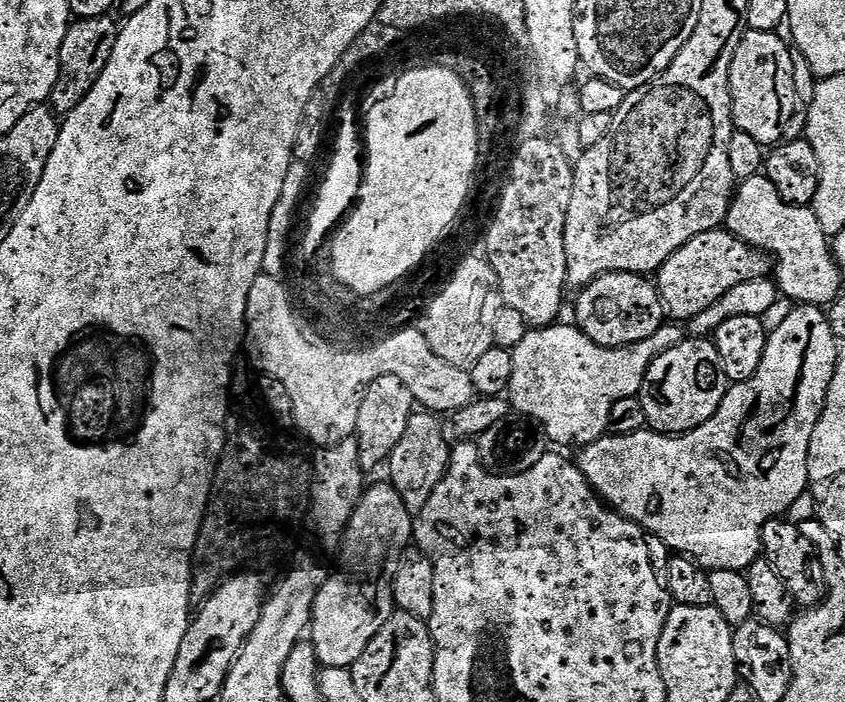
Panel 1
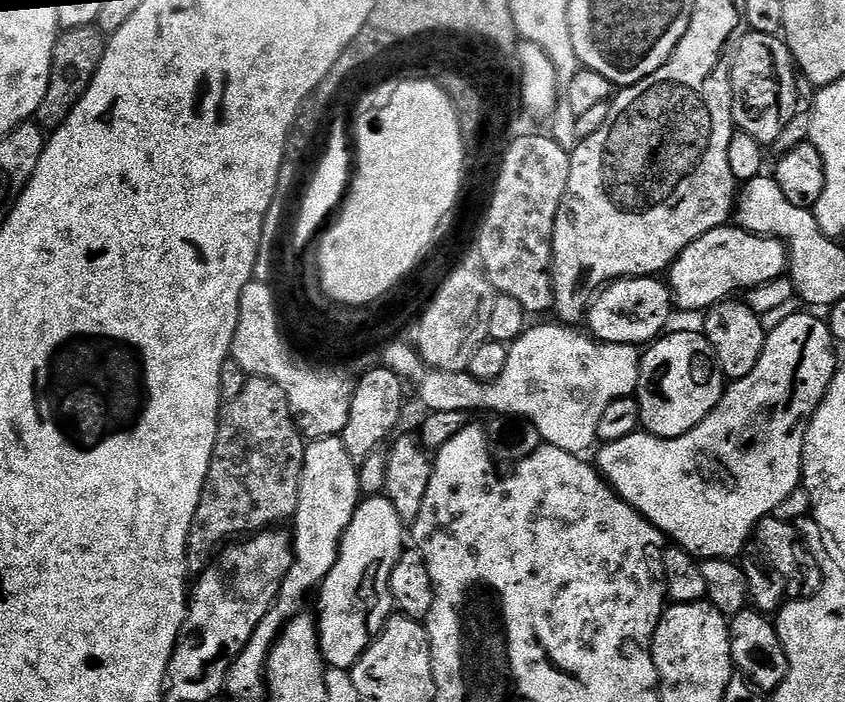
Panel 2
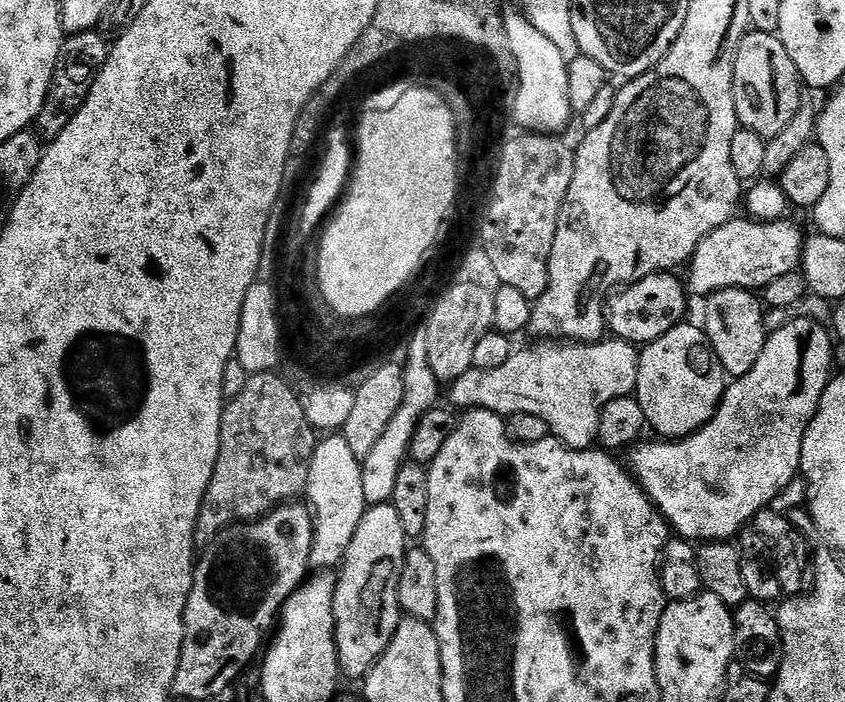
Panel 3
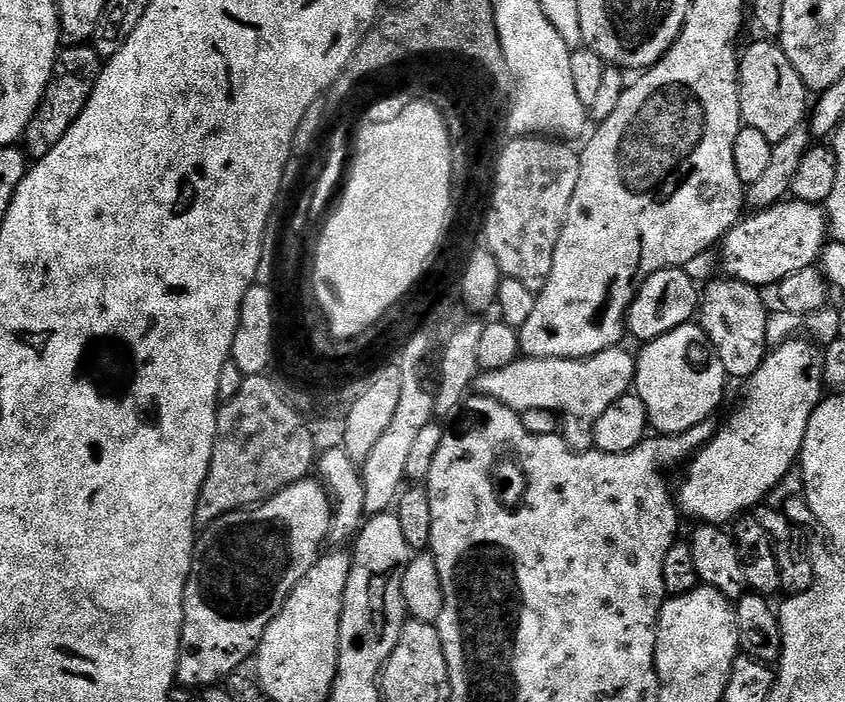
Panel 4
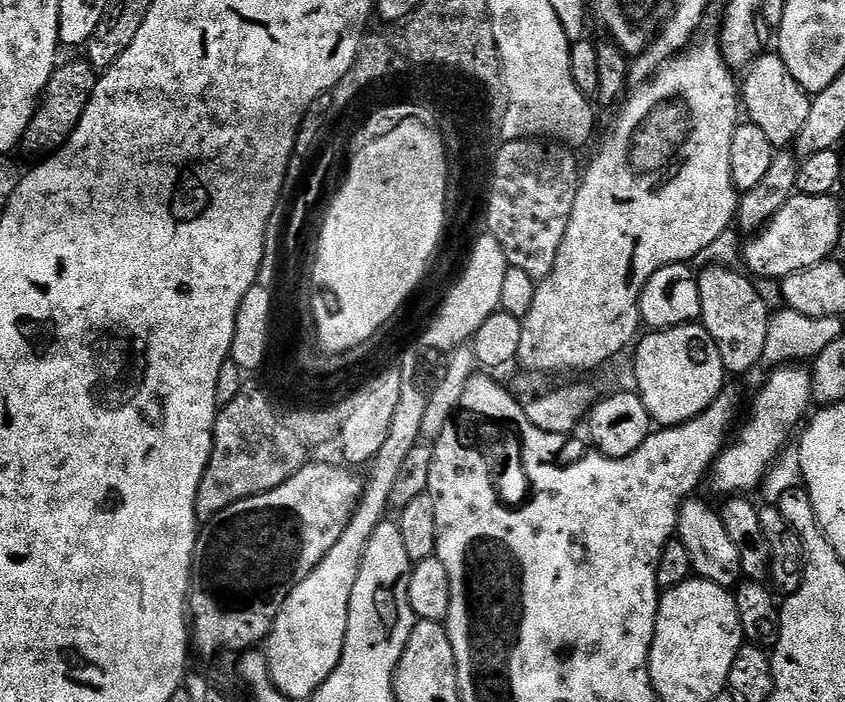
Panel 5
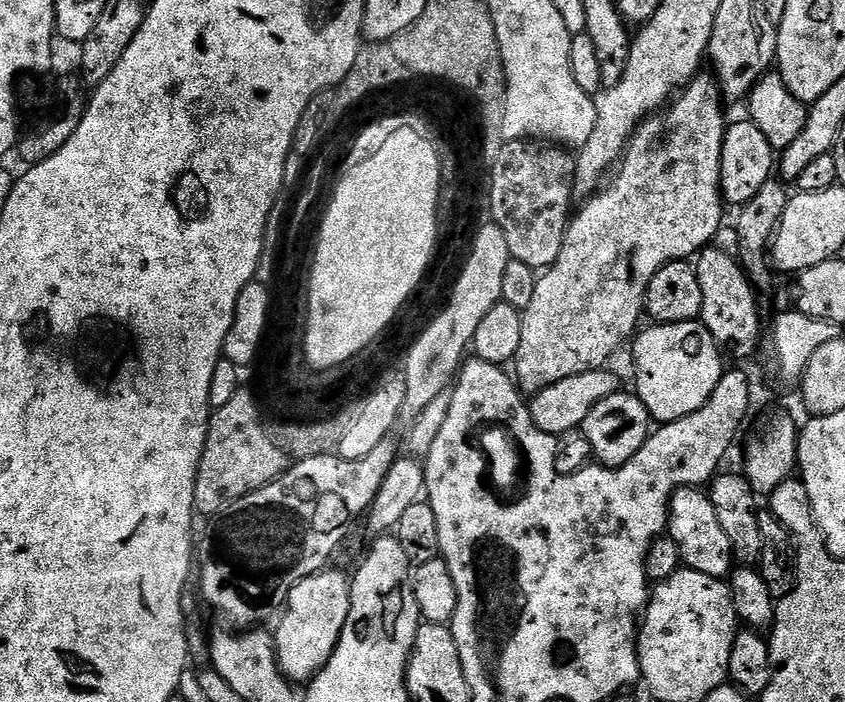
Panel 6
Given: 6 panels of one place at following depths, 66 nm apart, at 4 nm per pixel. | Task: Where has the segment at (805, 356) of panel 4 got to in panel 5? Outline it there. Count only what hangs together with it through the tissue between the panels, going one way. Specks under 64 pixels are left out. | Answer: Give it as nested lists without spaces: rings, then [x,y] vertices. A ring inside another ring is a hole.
[[[779,366],[773,367],[768,373],[768,381],[761,386],[748,421],[739,425],[740,433],[738,428],[734,439],[712,463],[710,482],[712,478],[712,488],[720,498],[748,494],[751,493],[751,488],[752,491],[759,489],[764,475],[789,443],[788,435],[797,431],[796,423],[805,419],[804,411],[808,404],[813,403],[812,374],[807,367]]]

